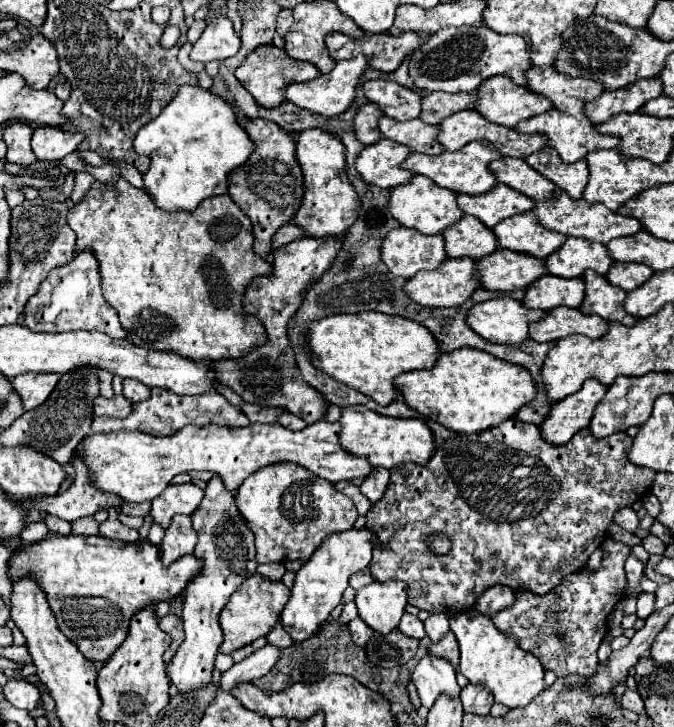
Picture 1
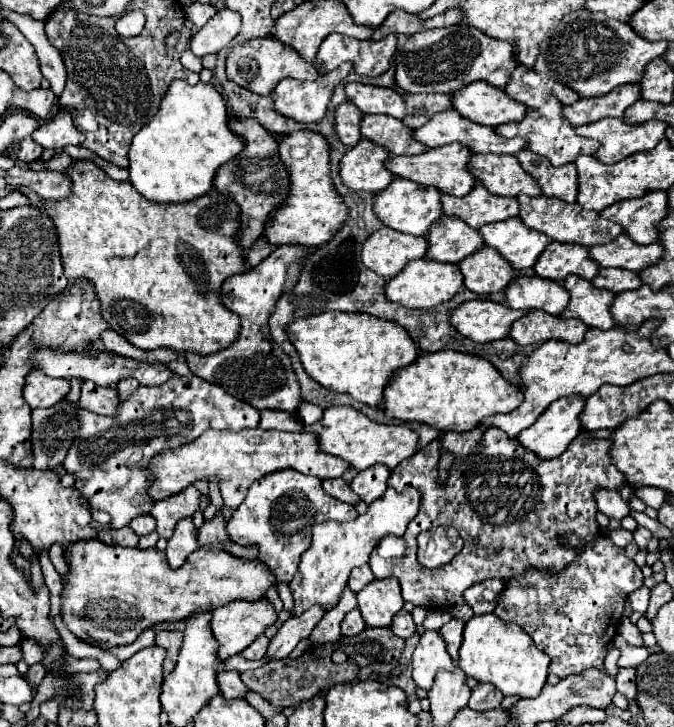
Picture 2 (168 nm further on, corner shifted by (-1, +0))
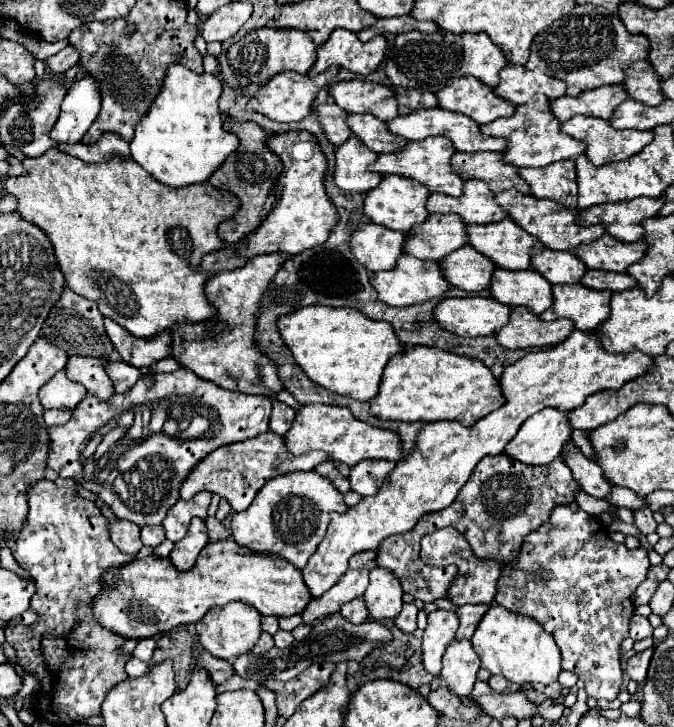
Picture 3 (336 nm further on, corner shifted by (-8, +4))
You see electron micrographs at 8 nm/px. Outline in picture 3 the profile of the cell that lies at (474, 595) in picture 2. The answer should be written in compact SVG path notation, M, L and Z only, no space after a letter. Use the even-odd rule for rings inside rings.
M441 528L437 532L427 534L421 540L421 560L427 565L445 566L455 564L459 568L459 574L455 576L453 584L449 586L445 598L451 600L455 606L465 606L465 604L491 604L497 592L497 580L501 574L501 564L497 560L481 560L473 554L469 542L463 540L463 536L455 528Z

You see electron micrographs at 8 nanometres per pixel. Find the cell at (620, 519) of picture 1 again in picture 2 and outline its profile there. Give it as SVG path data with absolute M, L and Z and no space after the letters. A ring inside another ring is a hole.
M596 492L596 504L600 512L604 512L608 518L614 520L622 520L630 514L628 502L622 500L618 492Z

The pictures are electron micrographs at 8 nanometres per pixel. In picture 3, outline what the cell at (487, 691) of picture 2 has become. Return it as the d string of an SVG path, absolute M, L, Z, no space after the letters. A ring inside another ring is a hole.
M491 676L489 678L489 686L499 692L499 694L513 694L513 692L519 692L521 686L519 684L513 684L509 682L505 676Z

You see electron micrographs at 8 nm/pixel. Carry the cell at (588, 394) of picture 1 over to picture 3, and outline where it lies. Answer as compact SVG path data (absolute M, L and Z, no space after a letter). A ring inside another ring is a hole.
M545 408L523 422L517 436L505 446L503 454L527 466L547 466L559 456L569 438L571 428L567 412Z

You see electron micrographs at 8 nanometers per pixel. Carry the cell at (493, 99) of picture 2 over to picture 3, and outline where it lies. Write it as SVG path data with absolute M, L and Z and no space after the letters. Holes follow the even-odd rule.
M473 76L453 78L451 84L437 92L439 108L471 116L477 124L489 124L503 116L513 116L515 104L501 100L493 88Z

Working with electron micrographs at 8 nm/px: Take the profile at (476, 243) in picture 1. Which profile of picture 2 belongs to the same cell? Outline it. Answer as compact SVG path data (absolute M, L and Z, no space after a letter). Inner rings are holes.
M444 216L442 220L438 220L438 224L430 228L426 238L430 240L430 252L426 254L426 258L452 264L462 262L466 256L486 246L478 230L470 228L466 222L454 216Z

